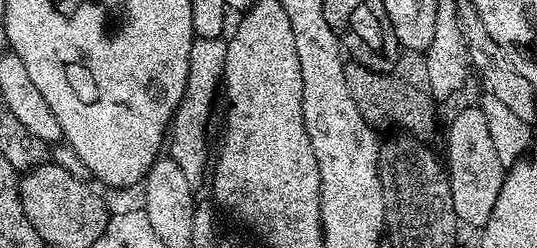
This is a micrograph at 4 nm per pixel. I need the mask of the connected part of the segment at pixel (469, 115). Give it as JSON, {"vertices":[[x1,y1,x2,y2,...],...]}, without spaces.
{"vertices":[[480,107,463,109,449,124,449,164,447,160,451,202,462,225,470,224,474,230,484,228,491,218,491,210,495,210,506,171,499,154,495,154,491,130,487,130,487,118,483,118]]}

